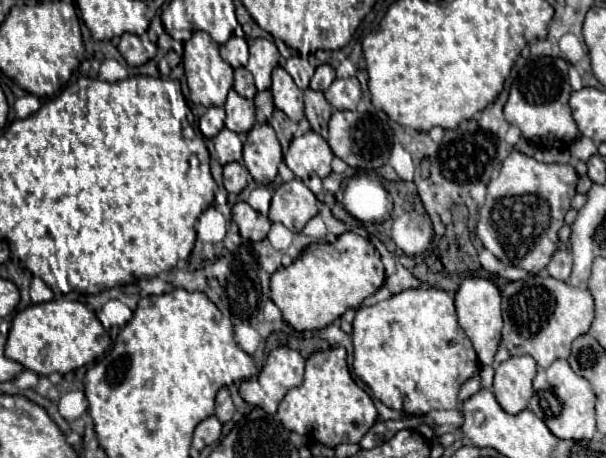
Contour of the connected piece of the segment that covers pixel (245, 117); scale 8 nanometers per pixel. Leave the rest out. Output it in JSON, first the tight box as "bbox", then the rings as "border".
{"bbox":[225,89,255,135],"border":[[[231,89],[229,95],[227,95],[225,111],[227,111],[225,127],[239,133],[239,135],[245,135],[255,125],[255,105],[253,105],[253,101],[241,97],[235,89]]]}

